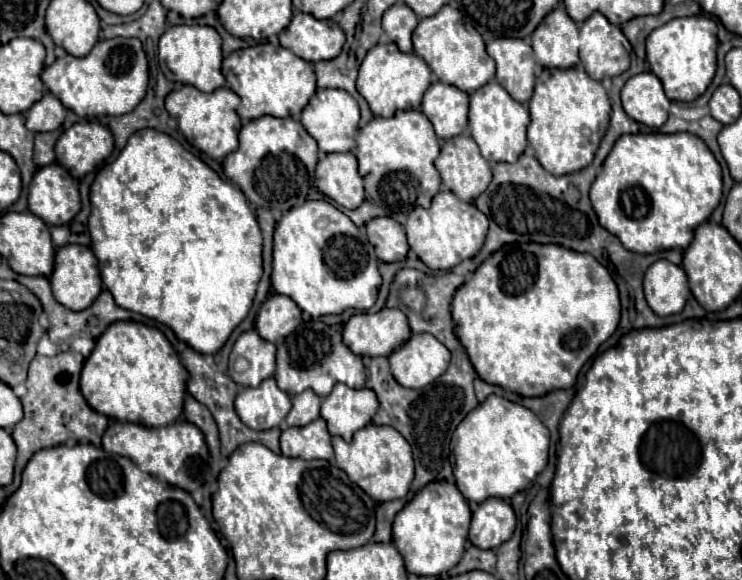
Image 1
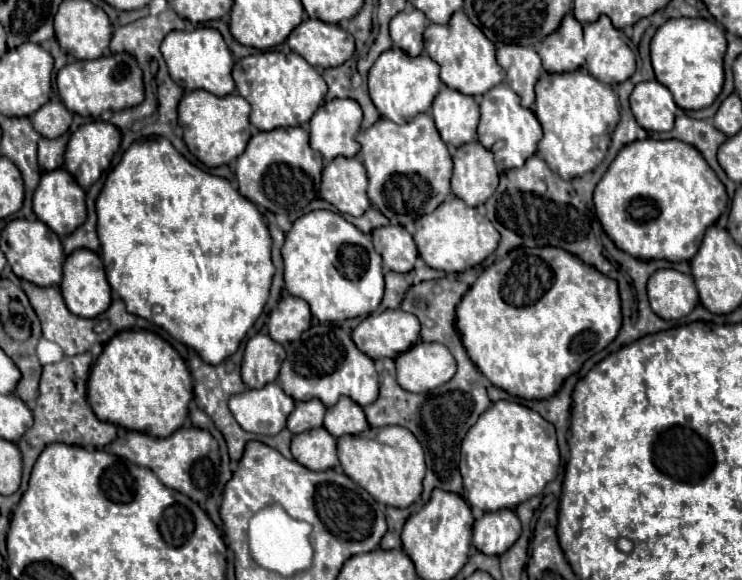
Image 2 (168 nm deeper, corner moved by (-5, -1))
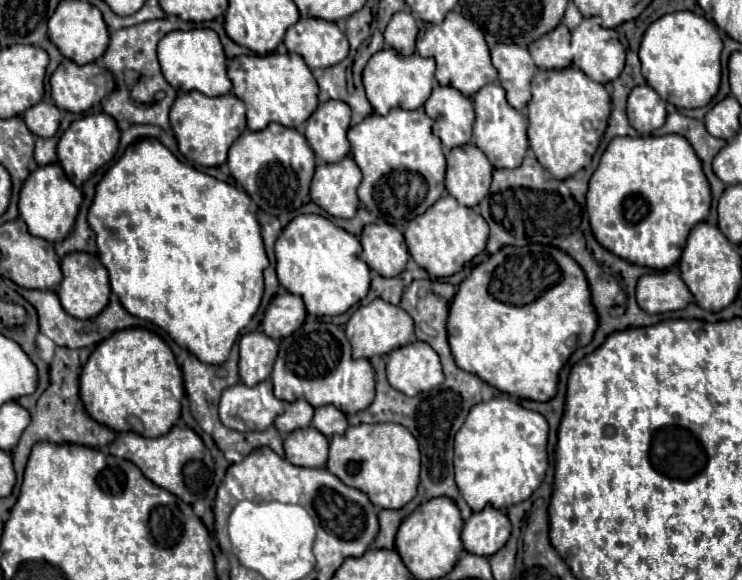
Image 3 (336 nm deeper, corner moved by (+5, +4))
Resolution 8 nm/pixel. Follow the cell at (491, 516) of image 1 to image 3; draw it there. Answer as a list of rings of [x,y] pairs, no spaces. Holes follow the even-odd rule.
[[[501,510],[473,512],[463,526],[463,546],[471,554],[491,556],[505,546],[511,534],[511,522]]]

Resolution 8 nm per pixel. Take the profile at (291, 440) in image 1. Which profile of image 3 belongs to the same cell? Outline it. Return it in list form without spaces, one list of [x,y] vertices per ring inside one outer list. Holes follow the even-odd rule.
[[[313,426],[293,430],[285,438],[285,460],[295,466],[317,468],[327,464],[327,438]]]

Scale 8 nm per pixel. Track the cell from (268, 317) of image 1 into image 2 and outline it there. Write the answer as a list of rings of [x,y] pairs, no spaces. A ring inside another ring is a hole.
[[[285,293],[277,307],[269,315],[269,335],[277,343],[295,341],[311,325],[311,311],[307,303],[299,297]]]

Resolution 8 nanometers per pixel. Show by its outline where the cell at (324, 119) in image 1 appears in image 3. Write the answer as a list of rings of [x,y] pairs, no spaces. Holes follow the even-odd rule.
[[[325,102],[307,120],[305,138],[323,162],[337,162],[351,150],[347,140],[349,106],[345,102]]]

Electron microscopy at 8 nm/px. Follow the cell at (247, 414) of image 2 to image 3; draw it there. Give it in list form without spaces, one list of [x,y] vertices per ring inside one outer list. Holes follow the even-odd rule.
[[[269,378],[253,388],[239,382],[223,390],[219,402],[221,422],[239,432],[267,430],[281,412],[283,400],[275,398]]]

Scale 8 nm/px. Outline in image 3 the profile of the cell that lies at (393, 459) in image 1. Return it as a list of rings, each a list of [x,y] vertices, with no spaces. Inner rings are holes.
[[[357,424],[349,426],[343,436],[335,434],[329,440],[327,470],[347,486],[365,492],[369,500],[381,508],[403,508],[417,494],[419,466],[419,444],[401,424]]]

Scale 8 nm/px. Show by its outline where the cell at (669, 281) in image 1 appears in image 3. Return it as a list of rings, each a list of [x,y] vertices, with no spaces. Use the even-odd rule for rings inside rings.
[[[679,272],[645,274],[637,282],[637,302],[647,314],[663,314],[685,308],[693,296]]]

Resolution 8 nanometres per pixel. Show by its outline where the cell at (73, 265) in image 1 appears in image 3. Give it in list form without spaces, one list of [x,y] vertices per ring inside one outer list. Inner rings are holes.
[[[71,252],[61,260],[61,270],[63,270],[63,280],[57,288],[57,296],[65,308],[67,314],[87,320],[97,316],[109,302],[109,276],[105,266],[101,266],[99,258],[95,254],[87,254],[87,252]]]

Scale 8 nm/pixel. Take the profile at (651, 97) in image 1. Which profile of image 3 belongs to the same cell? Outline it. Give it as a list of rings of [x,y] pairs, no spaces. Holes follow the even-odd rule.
[[[649,84],[635,86],[627,98],[629,124],[639,134],[649,134],[665,124],[665,106],[665,100],[661,100],[661,96]]]

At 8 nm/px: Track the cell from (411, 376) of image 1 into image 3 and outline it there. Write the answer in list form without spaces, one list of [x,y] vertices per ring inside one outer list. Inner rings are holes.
[[[413,342],[393,350],[387,356],[387,380],[407,396],[431,390],[443,382],[437,352],[427,342]]]

